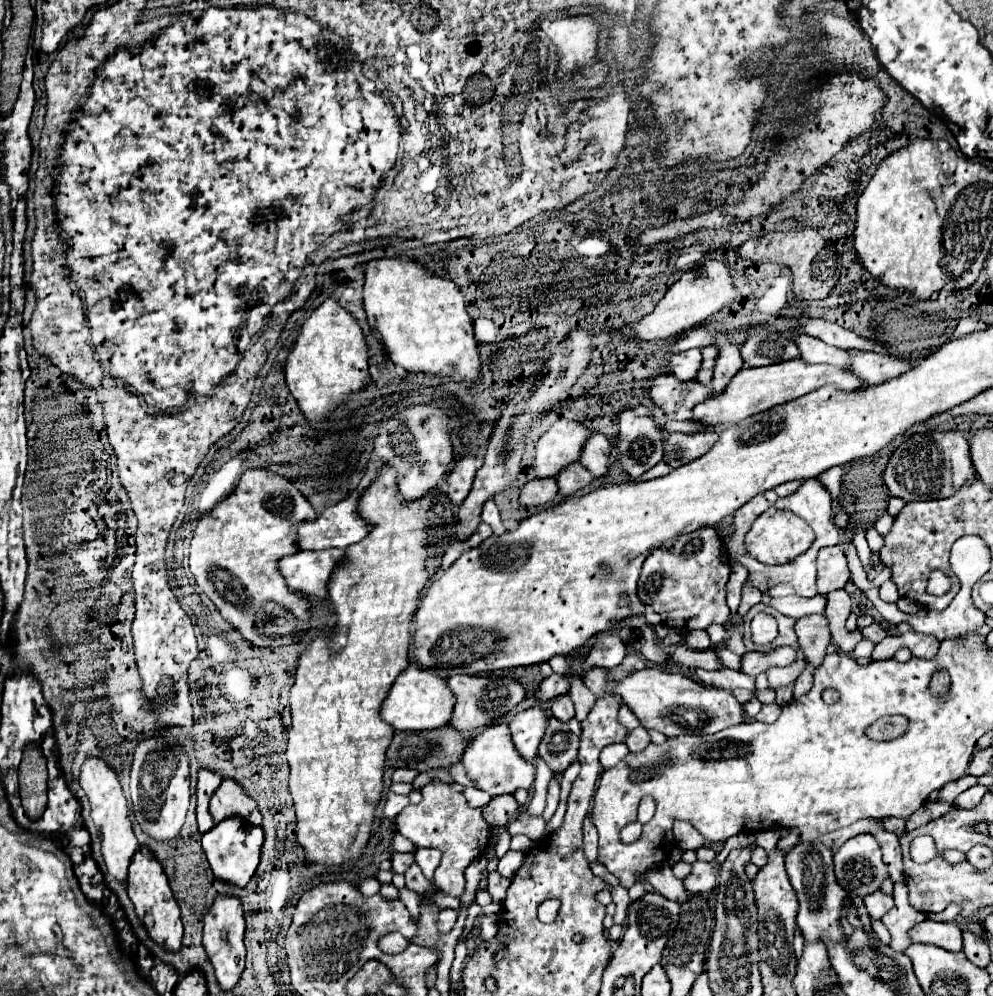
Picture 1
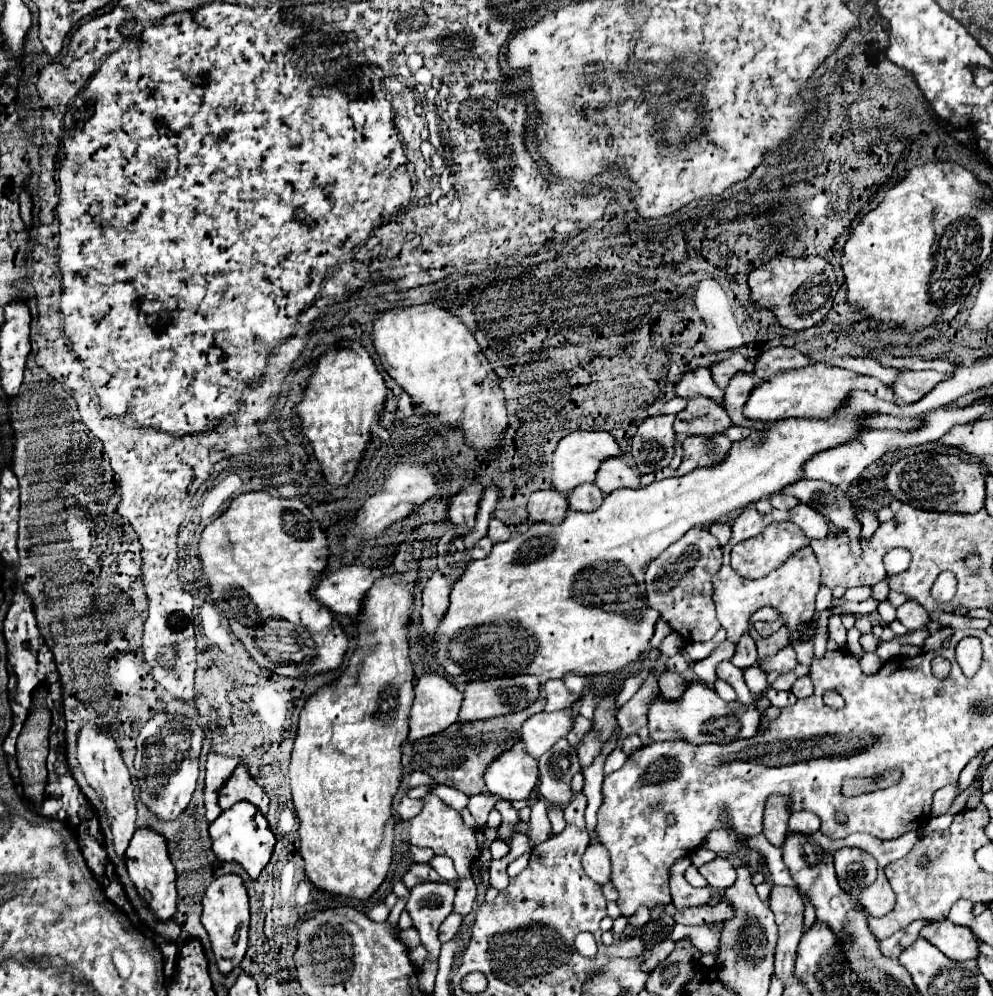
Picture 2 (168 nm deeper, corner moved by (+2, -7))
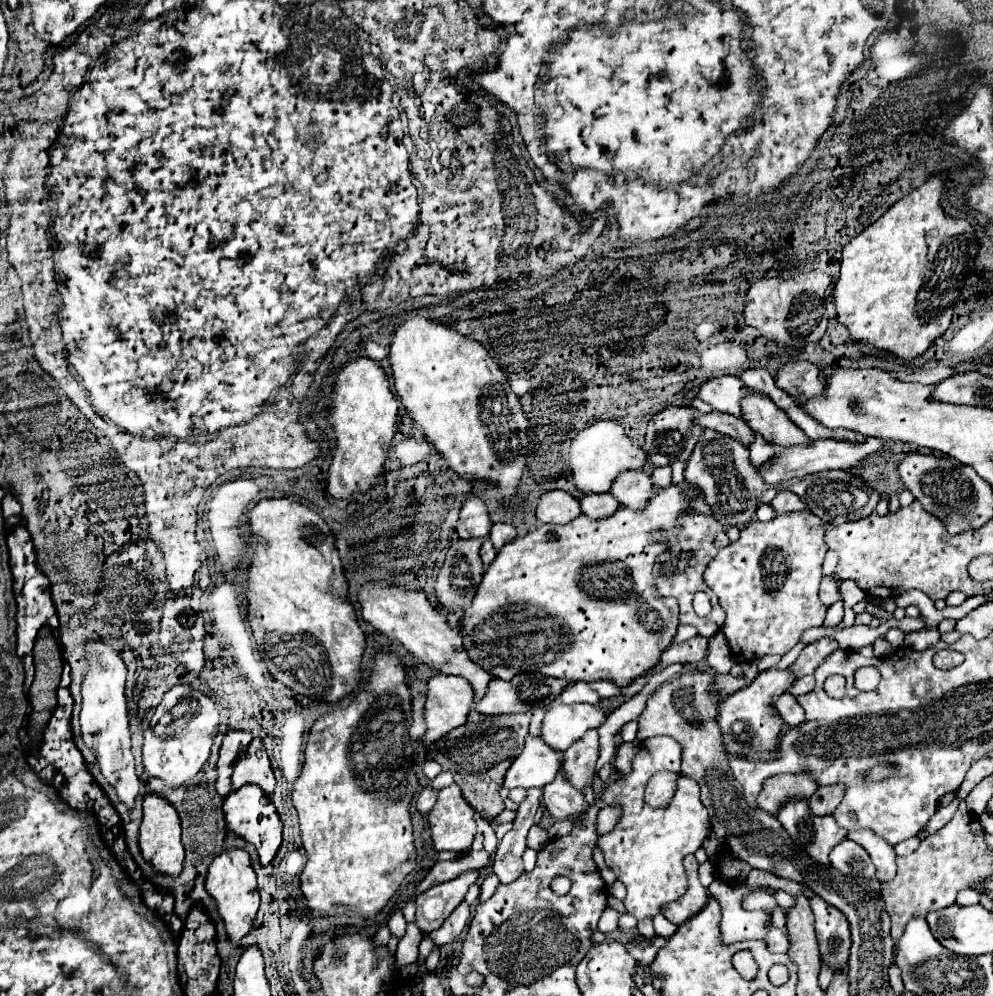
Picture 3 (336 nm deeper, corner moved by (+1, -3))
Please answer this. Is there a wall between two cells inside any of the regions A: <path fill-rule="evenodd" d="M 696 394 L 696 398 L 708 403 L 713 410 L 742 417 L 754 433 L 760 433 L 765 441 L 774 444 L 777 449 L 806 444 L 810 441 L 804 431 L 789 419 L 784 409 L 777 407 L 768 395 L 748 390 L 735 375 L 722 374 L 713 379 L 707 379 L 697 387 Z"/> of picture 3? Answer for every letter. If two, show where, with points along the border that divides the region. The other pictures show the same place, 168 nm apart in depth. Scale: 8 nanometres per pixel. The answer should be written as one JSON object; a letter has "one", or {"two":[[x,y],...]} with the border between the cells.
{"A":{"two":[[748,390],[739,401],[740,416]]}}

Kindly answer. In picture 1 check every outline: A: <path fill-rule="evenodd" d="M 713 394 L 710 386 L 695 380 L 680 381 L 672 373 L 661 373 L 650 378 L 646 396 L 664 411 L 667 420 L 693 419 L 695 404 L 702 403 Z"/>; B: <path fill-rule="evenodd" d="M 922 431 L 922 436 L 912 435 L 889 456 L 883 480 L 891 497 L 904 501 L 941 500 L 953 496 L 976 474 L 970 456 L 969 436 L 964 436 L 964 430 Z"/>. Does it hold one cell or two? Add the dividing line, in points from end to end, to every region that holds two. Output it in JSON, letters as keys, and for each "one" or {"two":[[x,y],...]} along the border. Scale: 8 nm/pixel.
{"A":"one","B":"one"}

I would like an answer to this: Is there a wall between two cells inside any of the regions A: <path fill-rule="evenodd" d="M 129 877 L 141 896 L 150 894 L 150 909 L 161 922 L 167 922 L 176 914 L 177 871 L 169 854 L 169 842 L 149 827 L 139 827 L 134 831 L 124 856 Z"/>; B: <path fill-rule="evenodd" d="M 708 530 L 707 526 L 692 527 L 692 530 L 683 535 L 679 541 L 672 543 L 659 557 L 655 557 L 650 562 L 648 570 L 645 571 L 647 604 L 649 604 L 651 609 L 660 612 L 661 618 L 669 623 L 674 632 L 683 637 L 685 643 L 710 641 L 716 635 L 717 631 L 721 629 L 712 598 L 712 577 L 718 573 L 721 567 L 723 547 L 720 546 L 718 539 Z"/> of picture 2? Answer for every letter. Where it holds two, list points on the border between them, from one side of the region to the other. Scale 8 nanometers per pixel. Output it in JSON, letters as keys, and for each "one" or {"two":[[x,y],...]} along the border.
{"A":"one","B":"one"}

